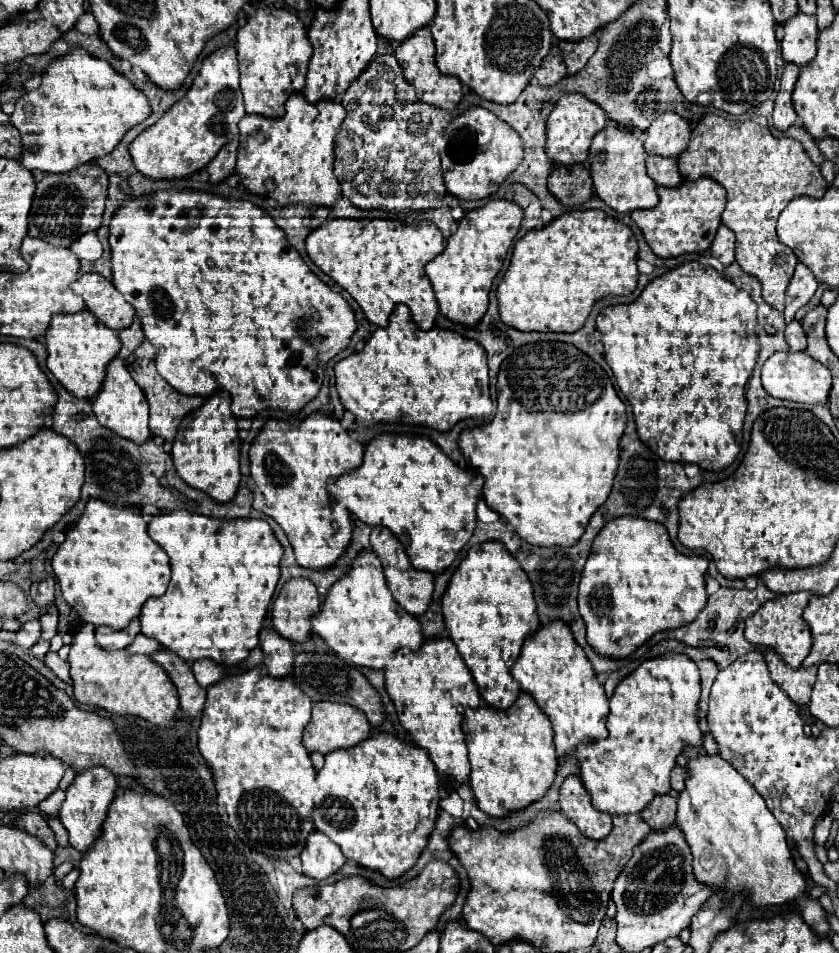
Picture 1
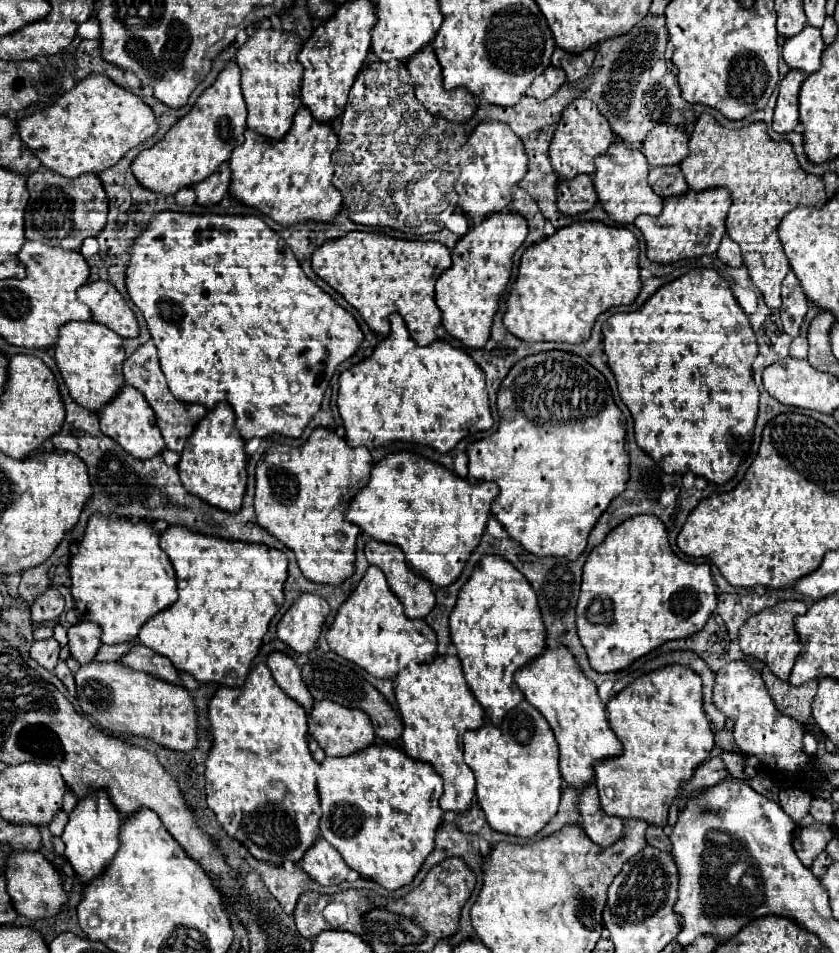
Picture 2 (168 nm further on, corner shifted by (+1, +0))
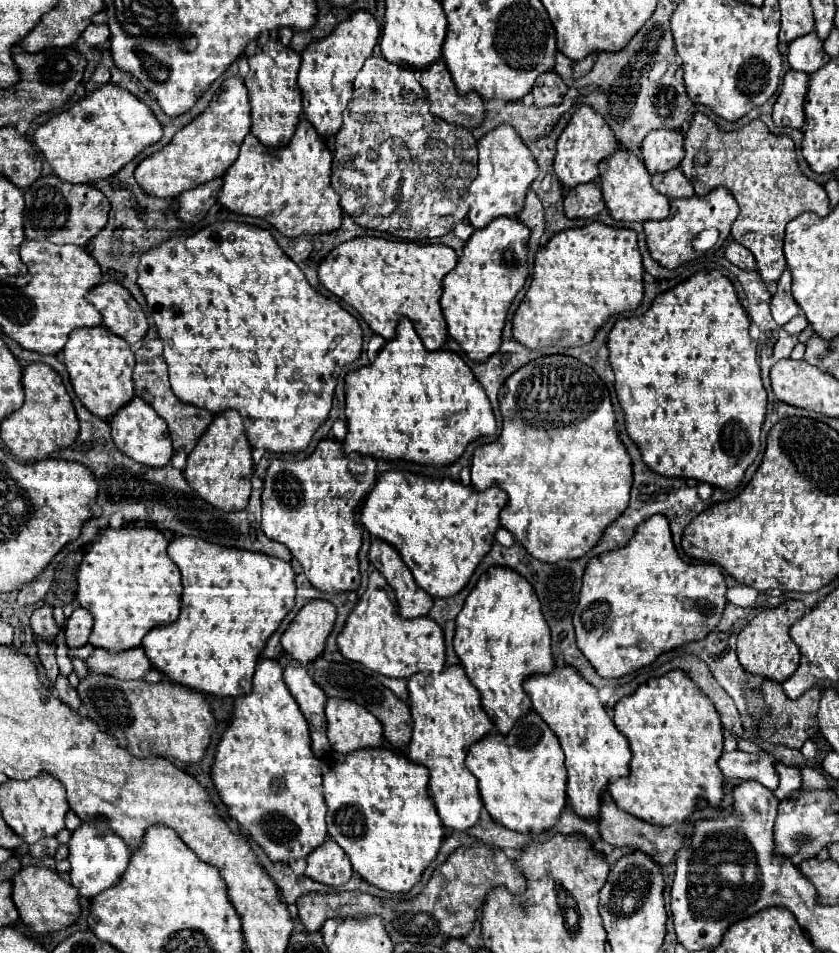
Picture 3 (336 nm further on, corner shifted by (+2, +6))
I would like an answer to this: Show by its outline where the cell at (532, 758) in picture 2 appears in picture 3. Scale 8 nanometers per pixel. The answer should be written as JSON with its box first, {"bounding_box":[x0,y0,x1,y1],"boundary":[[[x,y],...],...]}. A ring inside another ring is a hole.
{"bounding_box":[466,713,566,833],"boundary":[[[536,713],[520,717],[508,735],[488,733],[468,749],[466,767],[478,779],[480,795],[490,817],[518,833],[550,829],[566,807],[566,769],[558,737]]]}

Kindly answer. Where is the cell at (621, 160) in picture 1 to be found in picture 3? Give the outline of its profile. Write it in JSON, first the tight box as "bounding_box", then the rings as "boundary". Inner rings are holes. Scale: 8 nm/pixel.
{"bounding_box":[600,147,670,221],"boundary":[[[618,147],[608,159],[600,163],[600,187],[604,203],[616,221],[648,221],[648,219],[664,219],[670,211],[670,199],[658,193],[650,185],[650,173],[646,165],[628,149]]]}

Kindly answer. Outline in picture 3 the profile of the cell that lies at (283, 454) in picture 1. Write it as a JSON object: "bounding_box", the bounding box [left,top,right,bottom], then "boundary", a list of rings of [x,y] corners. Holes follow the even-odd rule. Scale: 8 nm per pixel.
{"bounding_box":[260,439,376,591],"boundary":[[[322,439],[312,455],[304,461],[272,461],[264,477],[262,491],[262,521],[260,527],[266,537],[284,543],[290,553],[302,565],[310,583],[320,591],[354,591],[360,585],[360,563],[358,549],[362,543],[362,527],[356,527],[354,511],[370,493],[376,481],[376,461],[374,457],[352,453],[346,455],[342,451],[342,443],[334,439]]]}

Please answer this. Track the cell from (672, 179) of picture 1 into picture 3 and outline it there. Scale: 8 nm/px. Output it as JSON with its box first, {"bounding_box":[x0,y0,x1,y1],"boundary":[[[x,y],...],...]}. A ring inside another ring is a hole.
{"bounding_box":[652,167,694,199],"boundary":[[[676,167],[666,173],[656,173],[652,175],[652,187],[658,193],[664,193],[670,199],[680,199],[680,197],[690,197],[694,195],[692,183],[686,179],[686,175]]]}

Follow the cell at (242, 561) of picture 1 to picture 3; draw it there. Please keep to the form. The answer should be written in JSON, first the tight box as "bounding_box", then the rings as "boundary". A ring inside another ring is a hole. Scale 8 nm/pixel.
{"bounding_box":[142,535,294,697],"boundary":[[[176,535],[168,545],[168,555],[182,573],[182,601],[180,615],[170,625],[158,625],[150,629],[142,647],[152,665],[166,673],[174,683],[180,683],[194,691],[204,691],[220,697],[240,697],[250,693],[254,665],[264,649],[268,637],[278,629],[280,621],[294,607],[294,571],[290,563],[266,553],[254,553],[246,549],[222,547],[206,543],[200,537]]]}

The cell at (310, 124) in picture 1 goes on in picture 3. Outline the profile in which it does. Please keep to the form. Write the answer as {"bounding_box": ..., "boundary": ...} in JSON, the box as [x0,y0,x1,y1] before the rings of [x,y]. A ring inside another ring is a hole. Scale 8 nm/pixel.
{"bounding_box":[218,119,342,237],"boundary":[[[300,119],[288,145],[270,147],[262,145],[252,133],[248,133],[240,145],[238,159],[224,175],[224,187],[218,201],[236,213],[262,217],[272,223],[282,235],[298,237],[304,233],[330,233],[342,223],[342,207],[338,195],[330,185],[332,153],[318,137],[316,129]]]}

